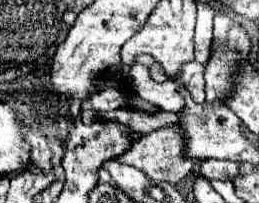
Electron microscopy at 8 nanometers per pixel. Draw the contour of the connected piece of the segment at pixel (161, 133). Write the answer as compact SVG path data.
M179 126L159 128L151 134L145 134L127 150L127 154L117 158L123 164L135 166L153 182L171 182L177 184L187 178L195 162L183 158L179 150Z

